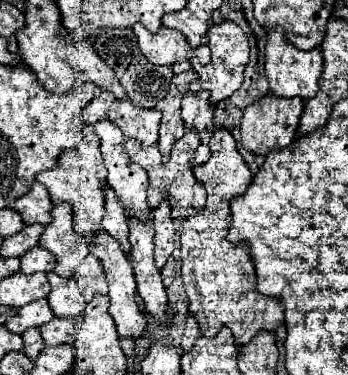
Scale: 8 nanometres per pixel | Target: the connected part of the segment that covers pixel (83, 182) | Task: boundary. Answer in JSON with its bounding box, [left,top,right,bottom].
[37,134,107,240]

